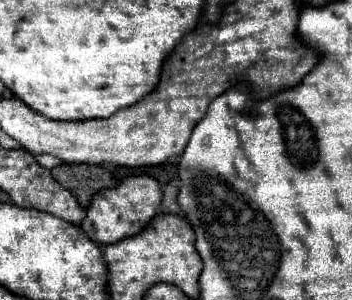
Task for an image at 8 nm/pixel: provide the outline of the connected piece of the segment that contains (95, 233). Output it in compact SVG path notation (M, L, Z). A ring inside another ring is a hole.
M148 175L128 177L118 187L102 189L98 191L98 195L94 195L94 199L86 209L86 219L80 223L80 227L98 245L116 243L124 237L132 237L138 231L142 231L148 225L148 221L156 215L160 201L162 201L162 191L156 179Z

